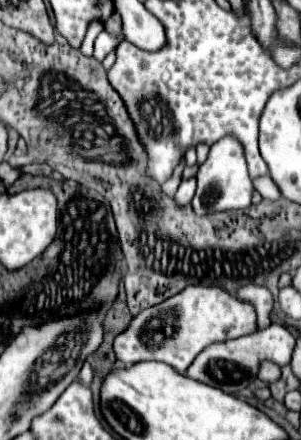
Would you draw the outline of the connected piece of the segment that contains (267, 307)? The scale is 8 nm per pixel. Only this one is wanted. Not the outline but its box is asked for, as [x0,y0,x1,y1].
[236,285,274,331]

